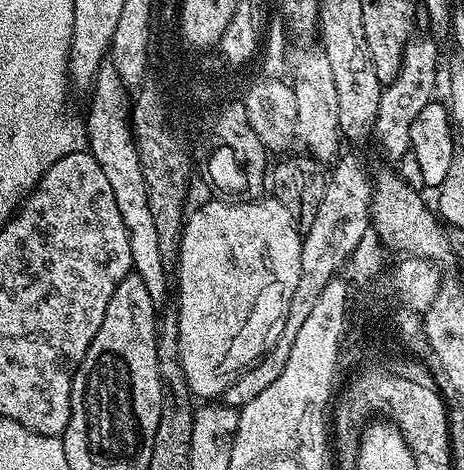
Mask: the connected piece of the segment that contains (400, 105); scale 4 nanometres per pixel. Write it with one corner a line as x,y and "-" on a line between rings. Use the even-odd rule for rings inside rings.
430,35
418,36
408,40
401,58
401,70
395,81
384,87
381,102
377,106
373,140
376,140
395,162
399,161
411,147
409,130
413,130
413,118
417,118
417,114
421,114
421,110
425,110
425,106
432,103
435,75
439,72
441,57
439,46

